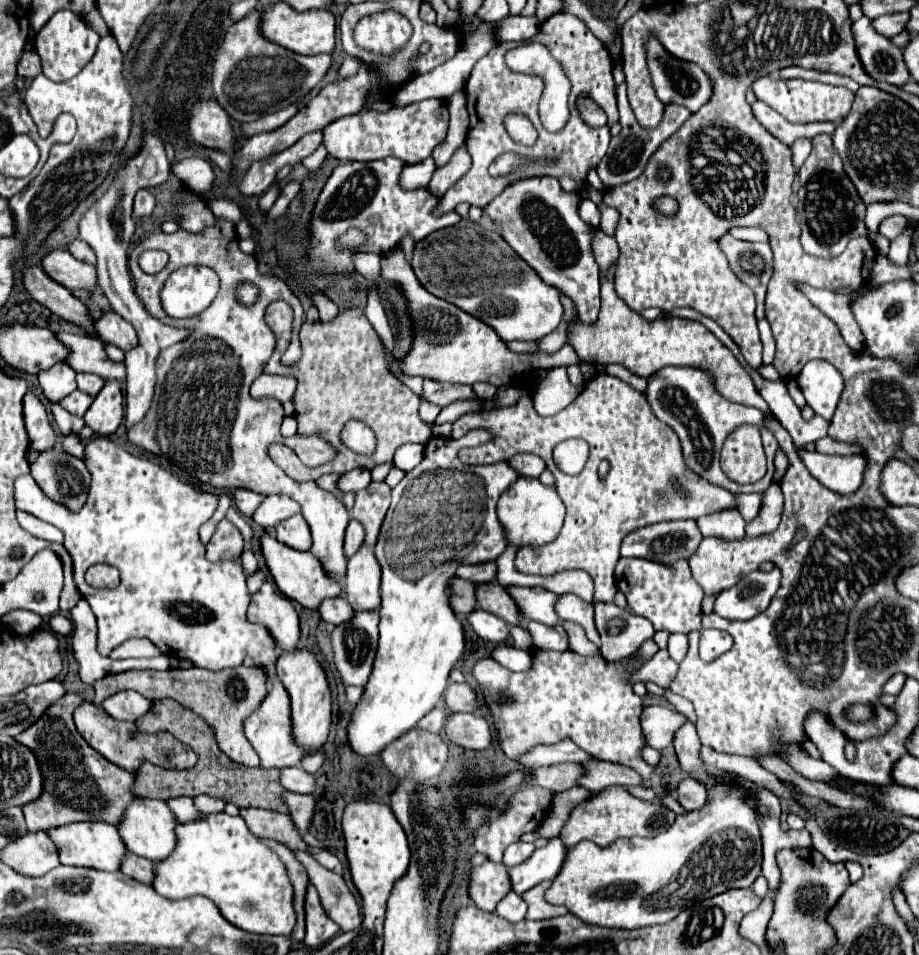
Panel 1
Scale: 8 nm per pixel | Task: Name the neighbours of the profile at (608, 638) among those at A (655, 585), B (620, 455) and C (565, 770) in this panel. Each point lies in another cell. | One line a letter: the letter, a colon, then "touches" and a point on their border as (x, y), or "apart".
A: touches (644, 618)
B: touches (604, 602)
C: apart

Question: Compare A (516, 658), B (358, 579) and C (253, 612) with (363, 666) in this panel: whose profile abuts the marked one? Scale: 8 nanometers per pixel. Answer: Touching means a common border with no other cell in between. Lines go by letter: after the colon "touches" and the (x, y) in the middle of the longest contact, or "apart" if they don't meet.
A: apart
B: touches (367, 610)
C: apart

